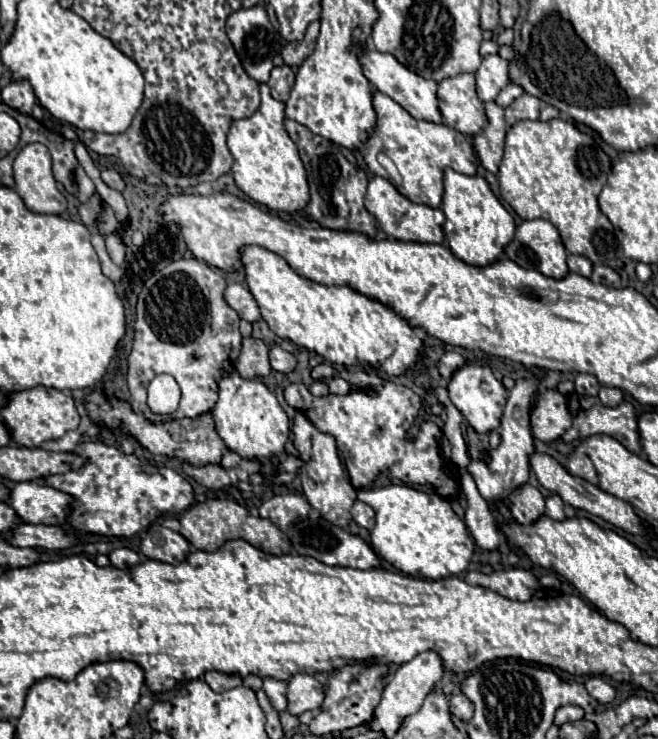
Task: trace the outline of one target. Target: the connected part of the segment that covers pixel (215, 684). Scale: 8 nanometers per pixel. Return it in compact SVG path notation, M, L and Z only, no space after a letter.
M208 671L206 673L206 683L212 687L212 691L220 693L220 691L228 691L228 689L234 689L234 687L242 685L242 677L224 675L224 673L218 673L218 671Z

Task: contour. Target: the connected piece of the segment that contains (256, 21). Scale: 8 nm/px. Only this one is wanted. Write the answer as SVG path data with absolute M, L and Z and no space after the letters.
M258 3L250 9L234 11L226 19L226 33L228 33L228 39L232 41L244 69L248 71L248 75L252 79L256 79L258 83L266 83L270 77L270 69L274 67L272 59L274 59L274 55L280 53L280 33L268 21L268 13L264 9L264 3Z

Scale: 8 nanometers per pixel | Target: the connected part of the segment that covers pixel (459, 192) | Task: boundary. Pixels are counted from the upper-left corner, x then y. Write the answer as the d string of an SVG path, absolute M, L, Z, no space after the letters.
M452 169L444 171L444 197L442 207L446 215L444 235L450 245L450 251L466 261L468 265L484 267L498 261L504 255L504 247L512 241L516 233L514 217L504 209L498 197L492 193L486 179L474 175L462 175Z

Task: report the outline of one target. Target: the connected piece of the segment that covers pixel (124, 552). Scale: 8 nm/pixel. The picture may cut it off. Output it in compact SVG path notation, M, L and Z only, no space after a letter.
M126 547L124 549L114 549L108 555L108 559L110 559L110 565L114 565L118 569L126 569L126 567L132 567L132 565L138 565L140 563L138 553L132 551L132 549L126 549Z

